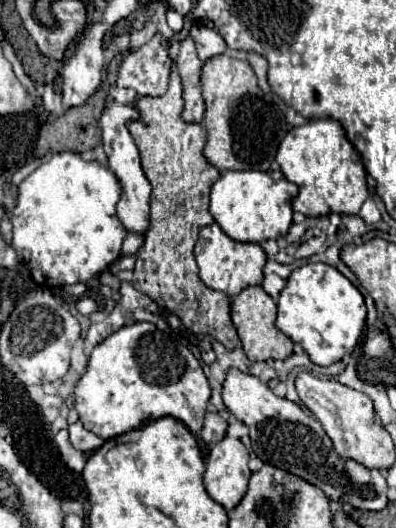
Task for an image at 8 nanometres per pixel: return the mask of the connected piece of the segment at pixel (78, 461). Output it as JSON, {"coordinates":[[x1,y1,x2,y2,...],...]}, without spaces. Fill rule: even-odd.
{"coordinates":[[60,429,54,437,54,442,58,447,61,460,66,463,72,471,78,471,78,473,80,473,80,471,84,469,86,459,84,459,84,453,82,453,82,451,78,451,78,449,74,449,74,447,70,445,68,429]]}

